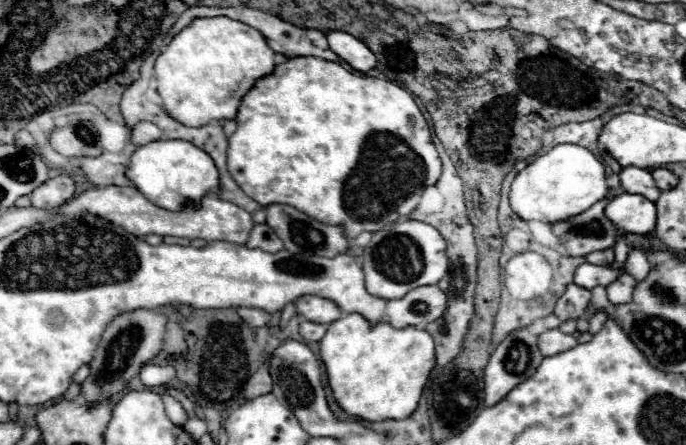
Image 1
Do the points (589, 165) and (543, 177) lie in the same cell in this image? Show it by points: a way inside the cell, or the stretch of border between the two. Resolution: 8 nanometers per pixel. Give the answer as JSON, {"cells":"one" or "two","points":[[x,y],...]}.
{"cells":"one","points":[[566,170]]}

